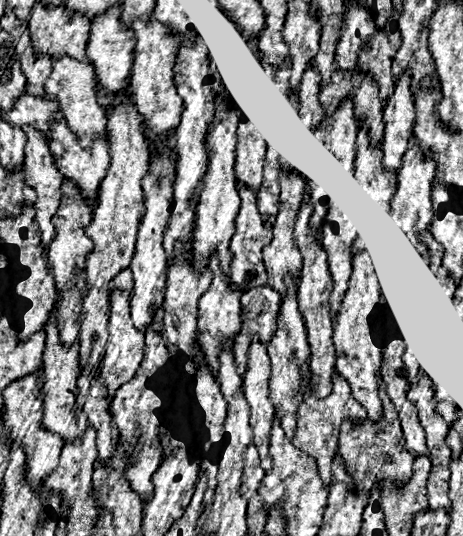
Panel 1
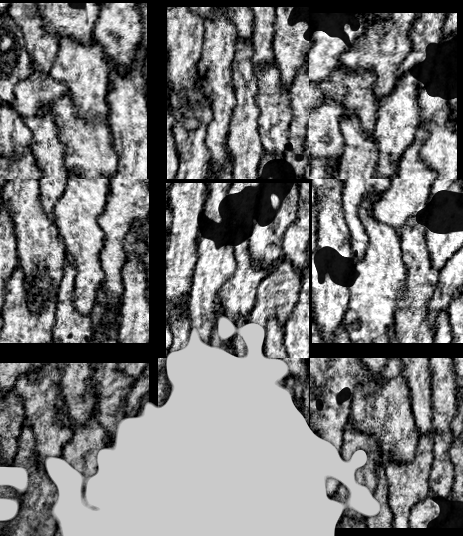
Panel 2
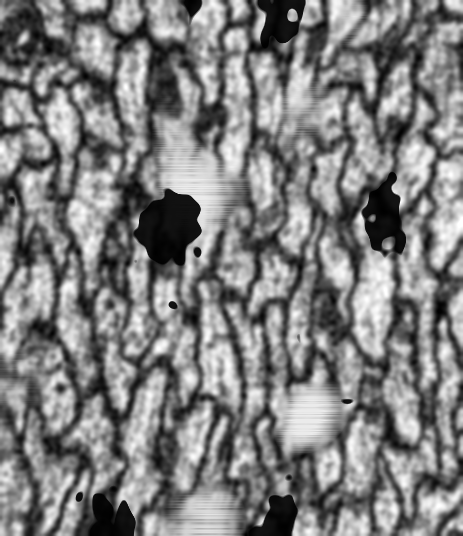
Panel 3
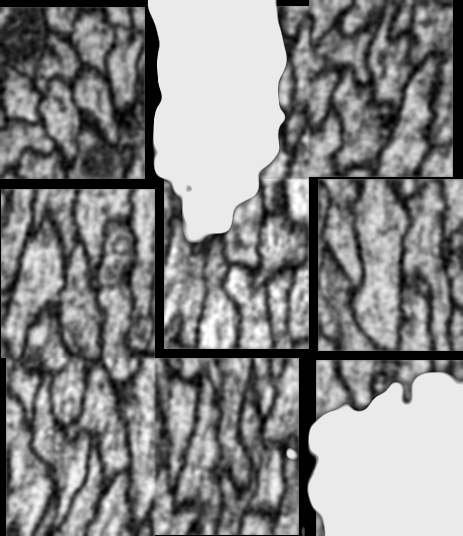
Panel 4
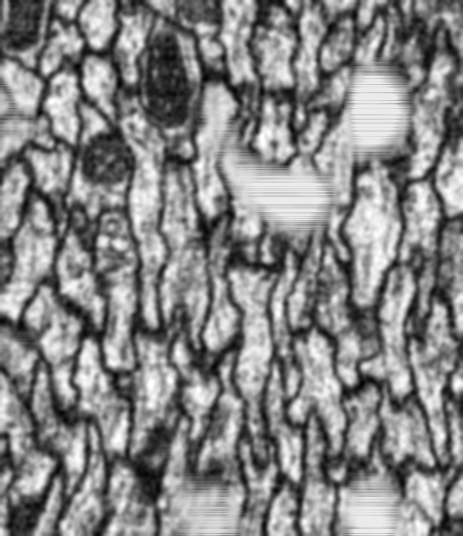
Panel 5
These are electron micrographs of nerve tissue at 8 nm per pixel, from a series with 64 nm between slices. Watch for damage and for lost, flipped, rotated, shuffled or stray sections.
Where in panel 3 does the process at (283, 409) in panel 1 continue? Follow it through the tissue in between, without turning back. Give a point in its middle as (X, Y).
(300, 347)

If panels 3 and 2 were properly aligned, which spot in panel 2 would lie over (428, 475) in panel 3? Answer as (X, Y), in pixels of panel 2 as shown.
(420, 477)

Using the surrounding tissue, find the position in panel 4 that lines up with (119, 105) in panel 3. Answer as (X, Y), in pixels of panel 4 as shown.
(114, 112)

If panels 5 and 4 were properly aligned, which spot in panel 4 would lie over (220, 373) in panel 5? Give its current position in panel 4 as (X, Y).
(198, 371)

